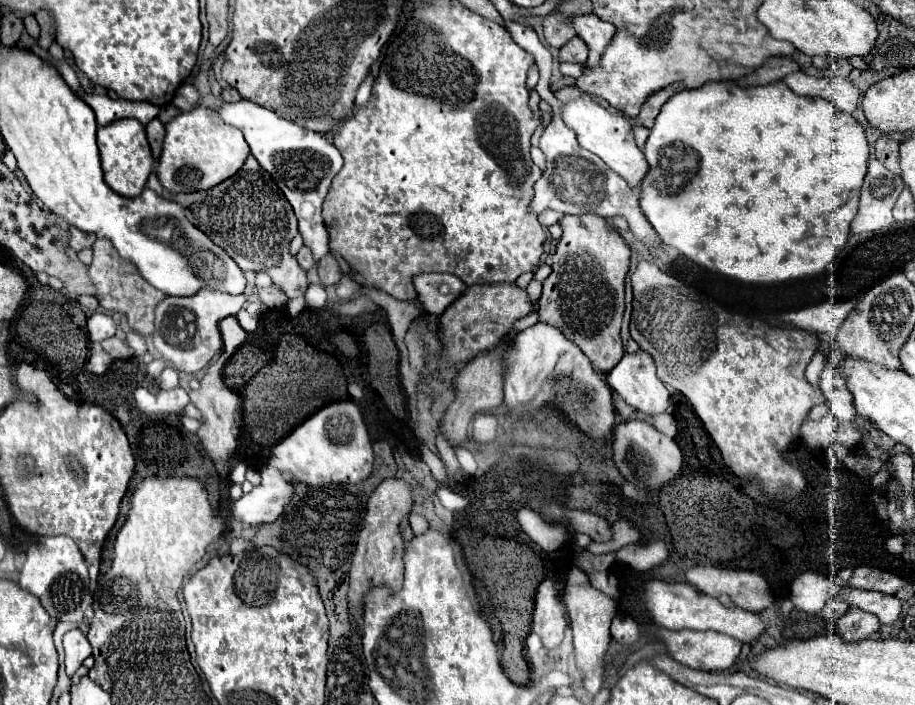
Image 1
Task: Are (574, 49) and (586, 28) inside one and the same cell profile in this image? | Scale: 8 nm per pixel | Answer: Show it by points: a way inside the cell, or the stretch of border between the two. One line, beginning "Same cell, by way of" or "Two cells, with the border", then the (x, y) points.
Two cells, with the border (576, 37), (582, 38), (585, 41), (585, 44), (589, 47), (589, 55), (586, 65)

